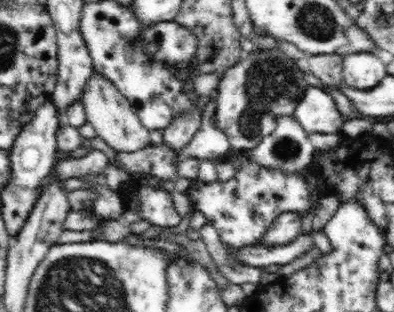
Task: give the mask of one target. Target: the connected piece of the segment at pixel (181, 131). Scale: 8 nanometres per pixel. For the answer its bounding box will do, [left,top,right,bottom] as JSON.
[163,97,210,151]

